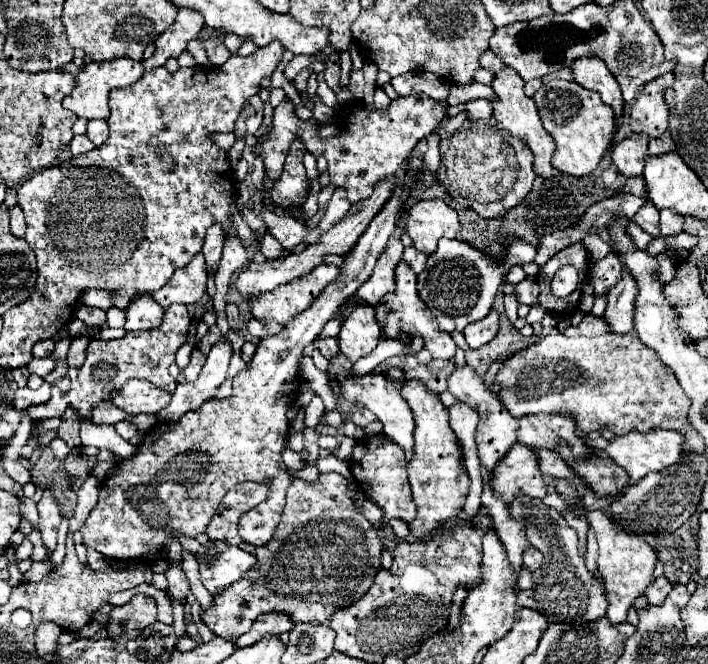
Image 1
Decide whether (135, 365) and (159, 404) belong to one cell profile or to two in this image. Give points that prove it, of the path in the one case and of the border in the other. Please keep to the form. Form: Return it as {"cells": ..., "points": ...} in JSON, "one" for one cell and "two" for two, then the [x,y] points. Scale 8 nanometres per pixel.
{"cells":"two","points":[[111,401],[111,394],[122,388],[133,378],[148,380],[172,395]]}

